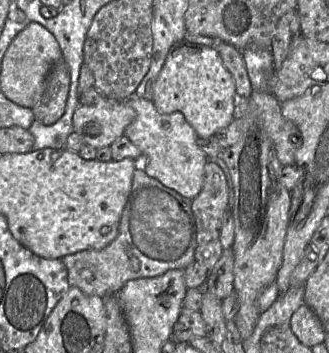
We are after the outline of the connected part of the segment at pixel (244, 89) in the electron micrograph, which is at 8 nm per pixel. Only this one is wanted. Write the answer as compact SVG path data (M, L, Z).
M224 41L218 42L216 50L234 80L237 98L248 99L253 90L242 52Z

